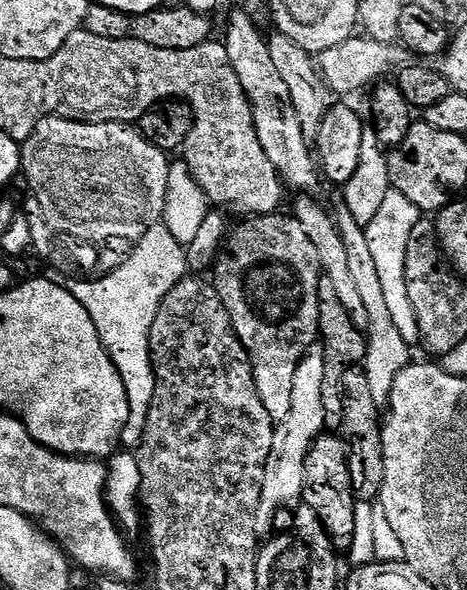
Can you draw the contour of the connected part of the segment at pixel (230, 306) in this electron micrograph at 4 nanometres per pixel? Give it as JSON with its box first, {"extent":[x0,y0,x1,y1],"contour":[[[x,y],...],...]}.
{"extent":[212,214,324,424],"contour":[[[282,214],[242,221],[227,234],[212,268],[214,288],[224,309],[228,309],[238,340],[250,355],[256,393],[260,393],[260,401],[264,401],[264,409],[275,424],[288,417],[297,367],[319,338],[318,287],[324,278],[316,245],[293,214]]]}

